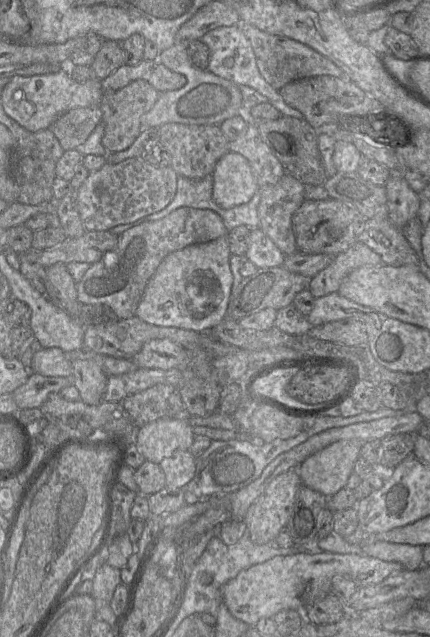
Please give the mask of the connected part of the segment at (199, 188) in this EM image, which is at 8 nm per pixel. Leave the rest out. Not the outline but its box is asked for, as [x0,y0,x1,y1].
[110,175,217,235]

